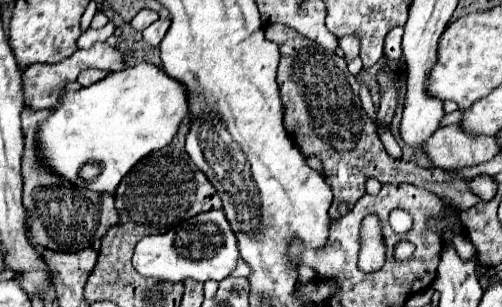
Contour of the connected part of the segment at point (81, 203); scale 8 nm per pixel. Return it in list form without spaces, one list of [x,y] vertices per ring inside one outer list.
[[[30,108],[22,110],[22,130],[26,136],[26,148],[22,158],[22,176],[24,176],[24,208],[28,212],[28,230],[30,238],[38,246],[56,252],[78,252],[92,246],[92,240],[100,240],[110,226],[118,224],[118,212],[114,208],[114,196],[96,194],[86,188],[76,188],[64,178],[58,178],[42,168],[38,160],[36,146],[36,128],[38,122],[48,118],[52,110],[32,112]]]

